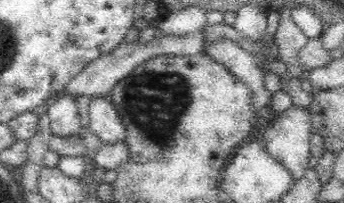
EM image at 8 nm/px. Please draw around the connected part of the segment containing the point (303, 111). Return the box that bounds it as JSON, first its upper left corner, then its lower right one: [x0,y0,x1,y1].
[261,106,312,181]

